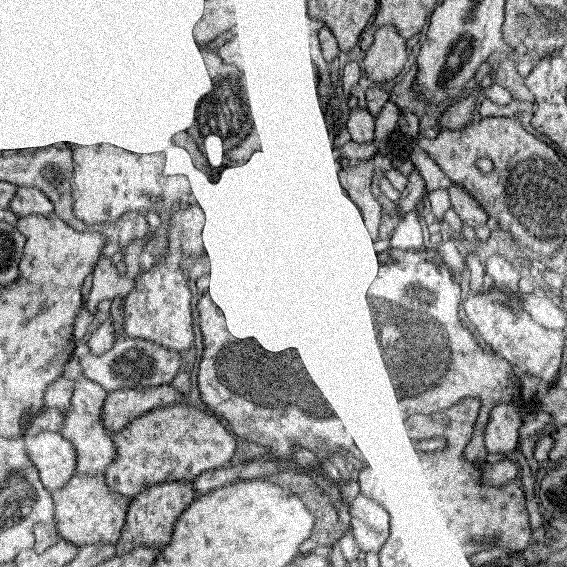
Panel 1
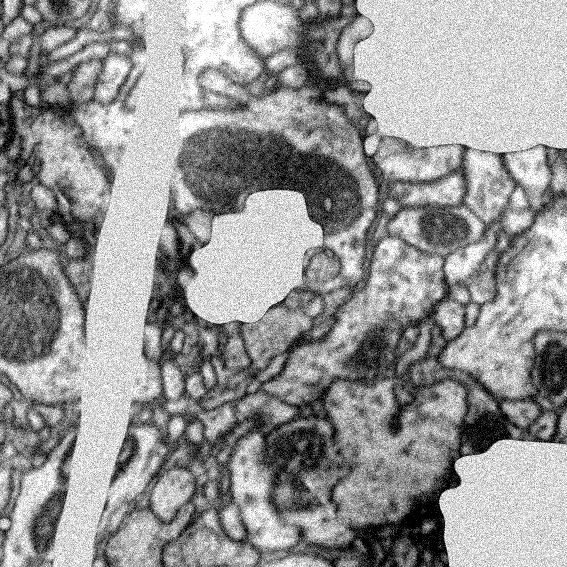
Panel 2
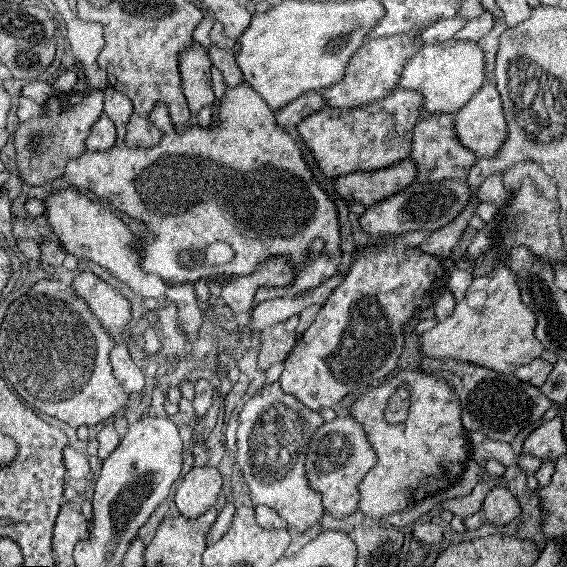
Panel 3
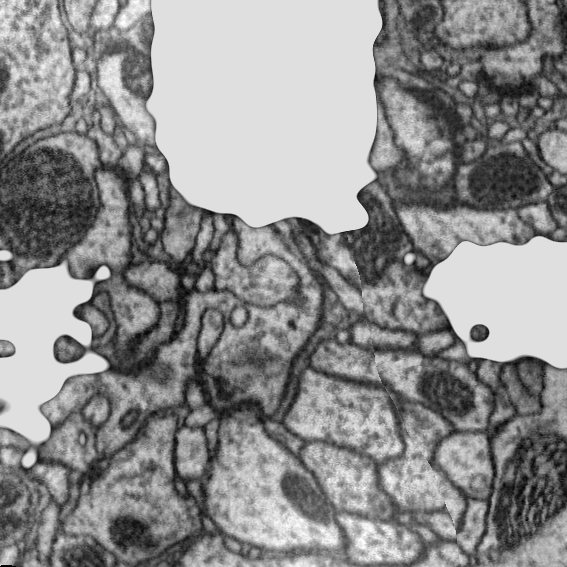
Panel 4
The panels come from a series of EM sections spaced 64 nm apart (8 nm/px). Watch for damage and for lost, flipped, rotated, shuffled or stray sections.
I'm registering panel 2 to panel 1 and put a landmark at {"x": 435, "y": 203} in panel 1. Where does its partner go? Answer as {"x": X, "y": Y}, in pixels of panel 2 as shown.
{"x": 180, "y": 341}

